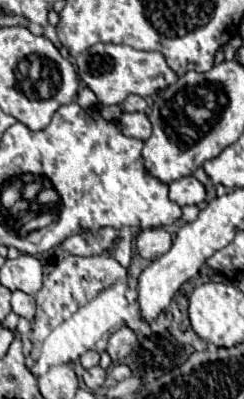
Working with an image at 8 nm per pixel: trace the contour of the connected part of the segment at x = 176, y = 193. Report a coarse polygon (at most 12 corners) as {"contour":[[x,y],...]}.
{"contour":[[195,177],[169,185],[169,197],[179,205],[205,201],[205,187]]}

